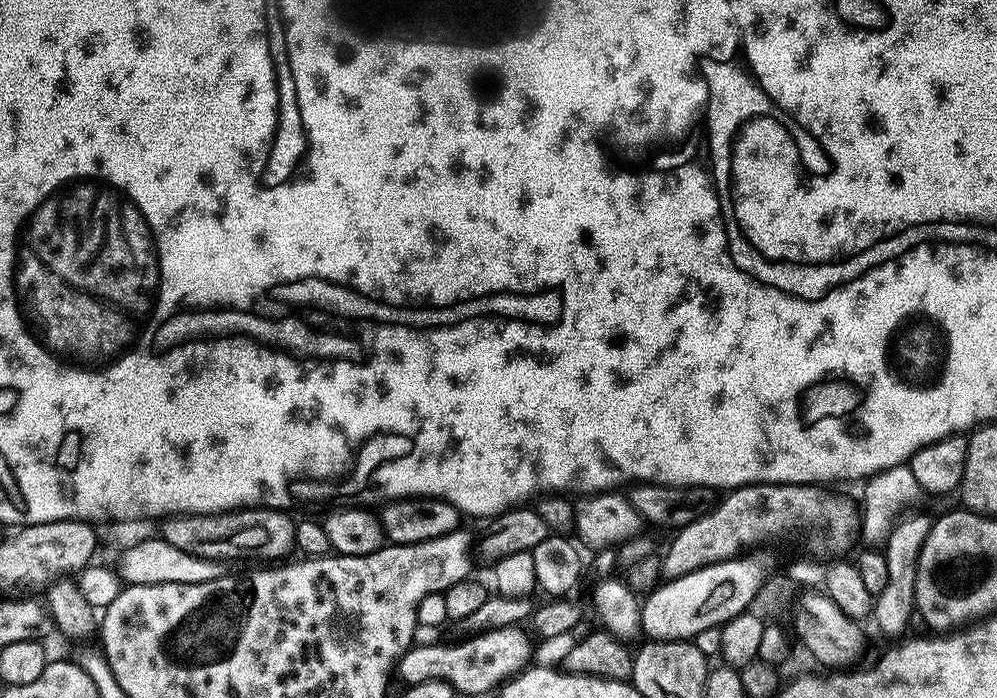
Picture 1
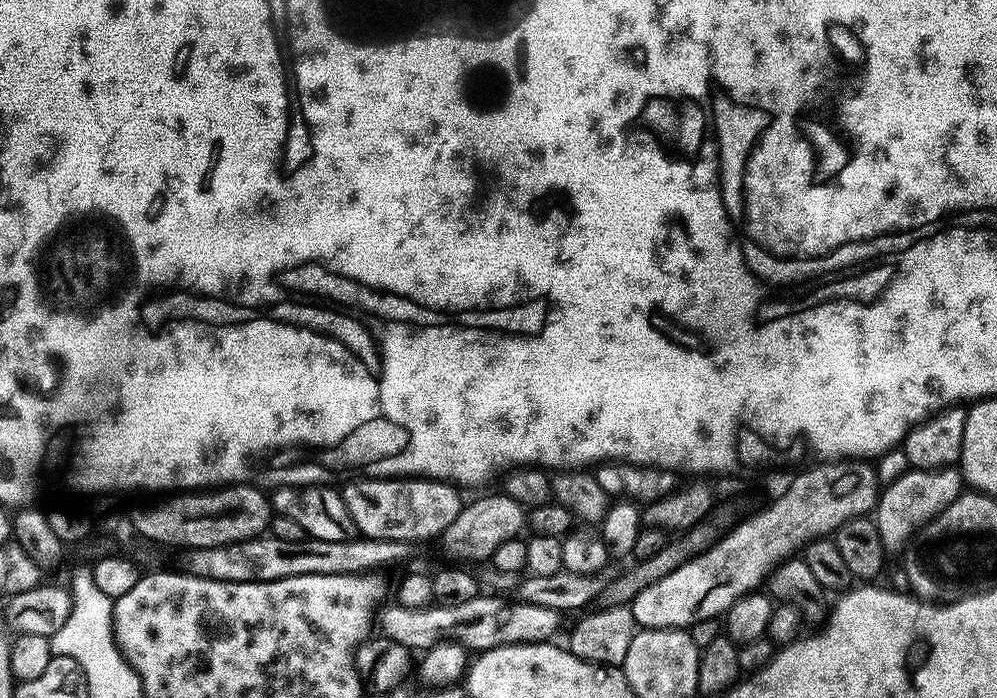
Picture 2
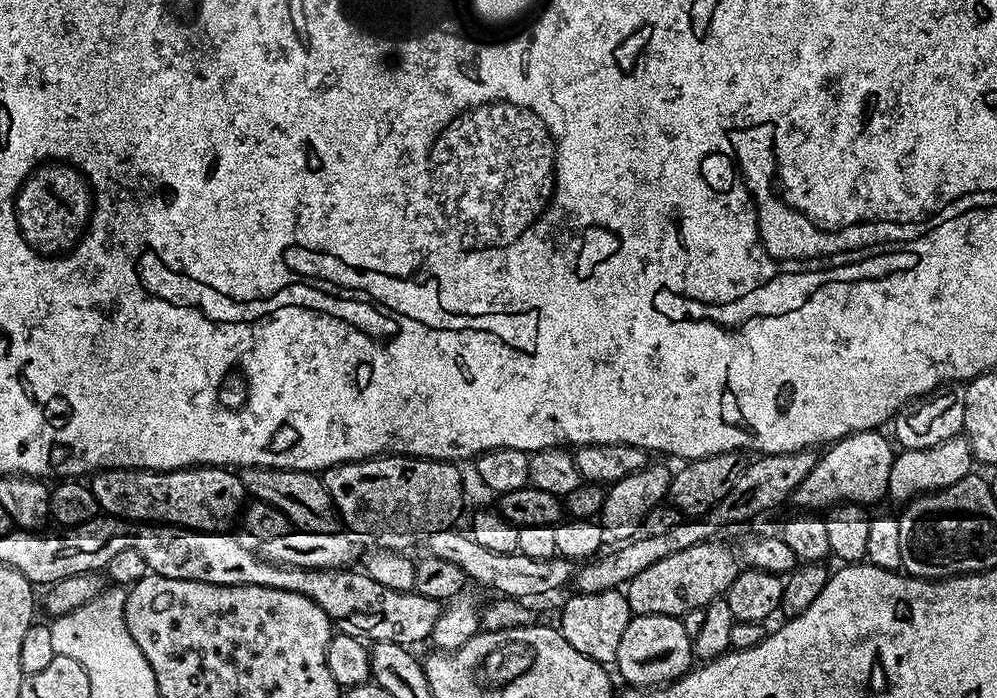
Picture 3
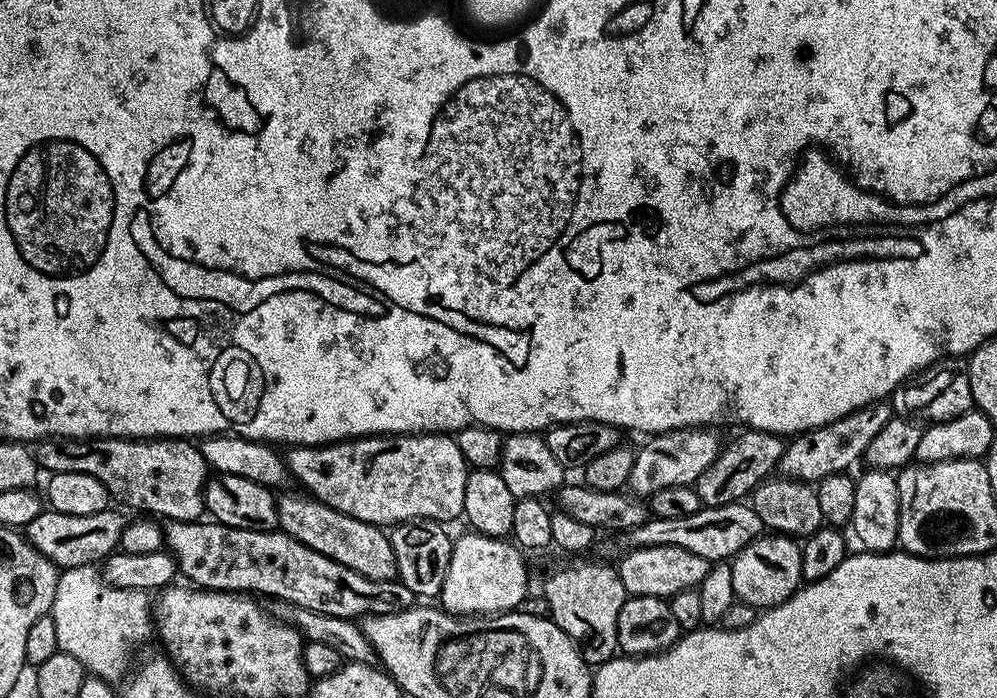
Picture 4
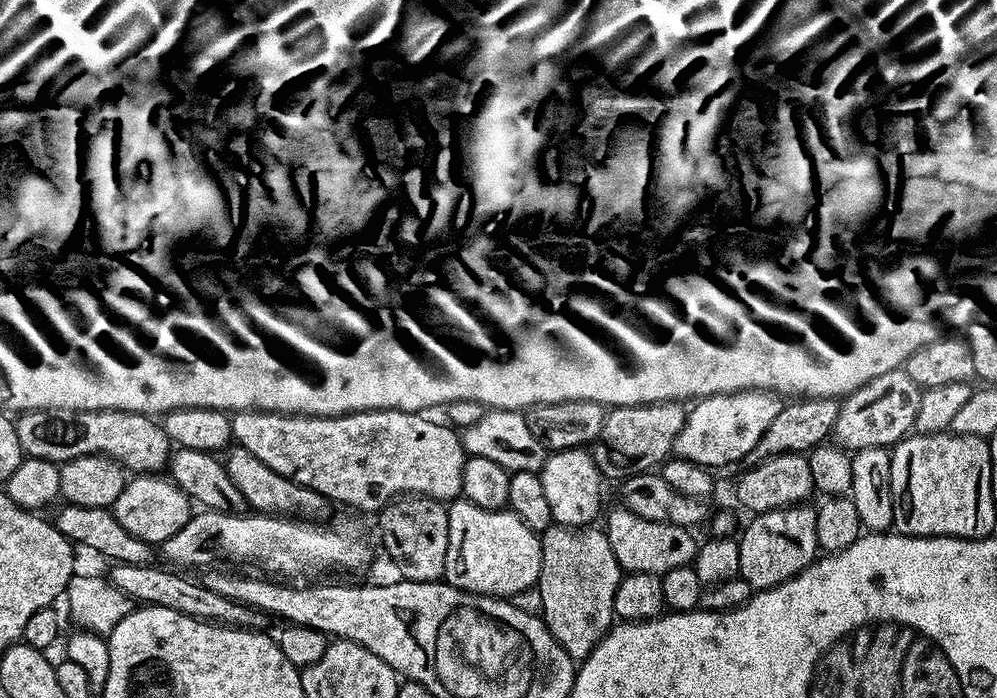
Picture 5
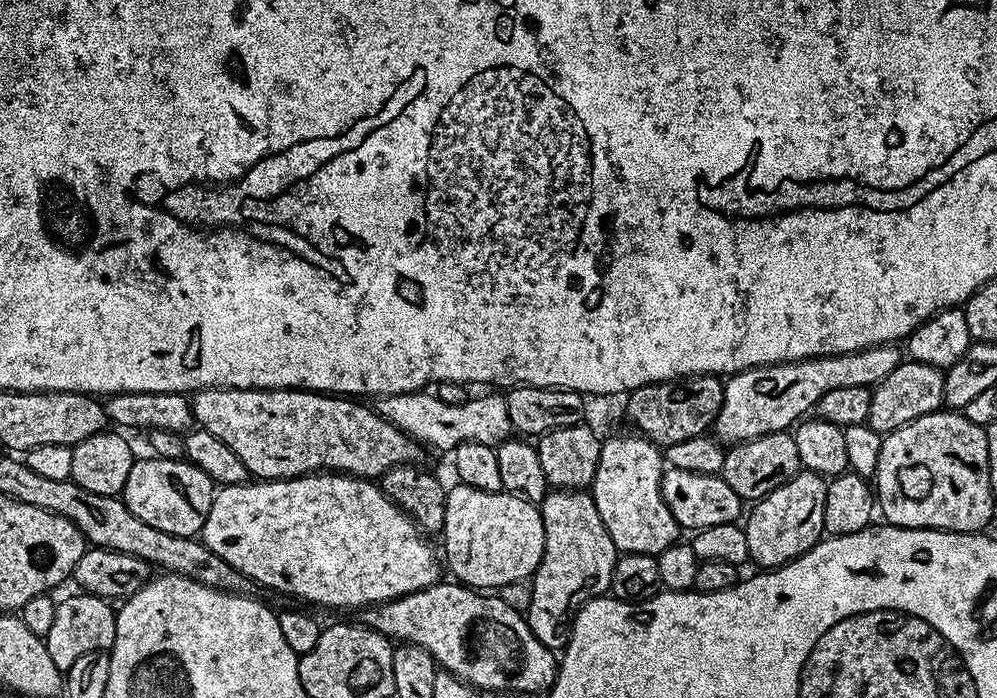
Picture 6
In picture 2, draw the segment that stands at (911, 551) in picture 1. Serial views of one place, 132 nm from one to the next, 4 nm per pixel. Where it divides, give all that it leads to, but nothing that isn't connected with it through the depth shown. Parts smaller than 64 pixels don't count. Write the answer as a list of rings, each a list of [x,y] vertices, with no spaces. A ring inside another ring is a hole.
[[[956,466],[934,470],[912,468],[887,485],[879,493],[874,507],[874,519],[885,553],[903,553],[920,529],[929,524],[935,516],[942,514],[942,510],[949,508],[965,488],[964,477],[960,475],[960,469]]]

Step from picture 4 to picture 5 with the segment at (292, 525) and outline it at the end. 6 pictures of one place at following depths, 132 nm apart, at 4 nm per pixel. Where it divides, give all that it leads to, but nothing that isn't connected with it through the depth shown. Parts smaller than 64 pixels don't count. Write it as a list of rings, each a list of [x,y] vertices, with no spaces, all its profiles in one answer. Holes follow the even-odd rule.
[[[232,446],[223,453],[222,461],[230,481],[238,486],[246,500],[247,507],[260,514],[275,514],[278,516],[291,516],[309,522],[324,522],[329,518],[328,508],[330,502],[322,494],[302,486],[298,482],[290,482],[290,478],[282,478],[266,466],[266,462],[258,462],[250,450],[239,446]]]

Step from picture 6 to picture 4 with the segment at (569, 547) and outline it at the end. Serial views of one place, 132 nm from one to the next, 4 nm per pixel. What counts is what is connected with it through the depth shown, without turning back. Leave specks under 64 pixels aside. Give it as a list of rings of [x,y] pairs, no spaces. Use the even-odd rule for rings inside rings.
[[[580,564],[577,568],[560,568],[542,588],[549,603],[548,616],[580,649],[589,665],[599,666],[617,655],[618,614],[626,593],[622,578],[615,567],[608,564]]]

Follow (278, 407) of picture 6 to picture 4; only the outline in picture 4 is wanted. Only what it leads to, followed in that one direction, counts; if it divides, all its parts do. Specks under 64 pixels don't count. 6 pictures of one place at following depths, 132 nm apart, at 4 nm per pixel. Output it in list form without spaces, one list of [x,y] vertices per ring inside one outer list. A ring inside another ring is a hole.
[[[439,432],[405,434],[402,436],[361,436],[358,440],[340,440],[337,444],[318,447],[289,447],[286,463],[293,481],[301,484],[307,495],[321,500],[342,514],[350,514],[367,524],[395,526],[407,520],[438,520],[449,522],[464,515],[466,478],[470,471],[462,450],[451,435]]]

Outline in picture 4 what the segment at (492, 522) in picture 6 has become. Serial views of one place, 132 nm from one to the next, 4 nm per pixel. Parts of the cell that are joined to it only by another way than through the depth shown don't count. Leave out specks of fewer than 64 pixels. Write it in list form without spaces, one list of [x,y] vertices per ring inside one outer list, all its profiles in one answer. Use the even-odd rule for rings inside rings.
[[[471,530],[465,533],[465,536],[457,535],[452,545],[446,582],[442,582],[438,597],[439,607],[454,616],[499,614],[519,609],[530,592],[528,568],[524,565],[525,553],[507,539],[484,536]]]

